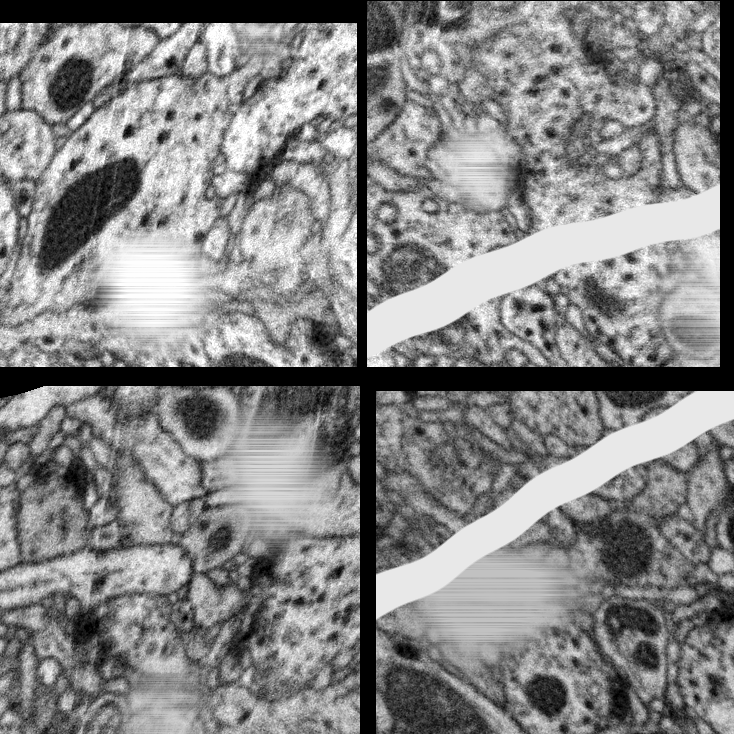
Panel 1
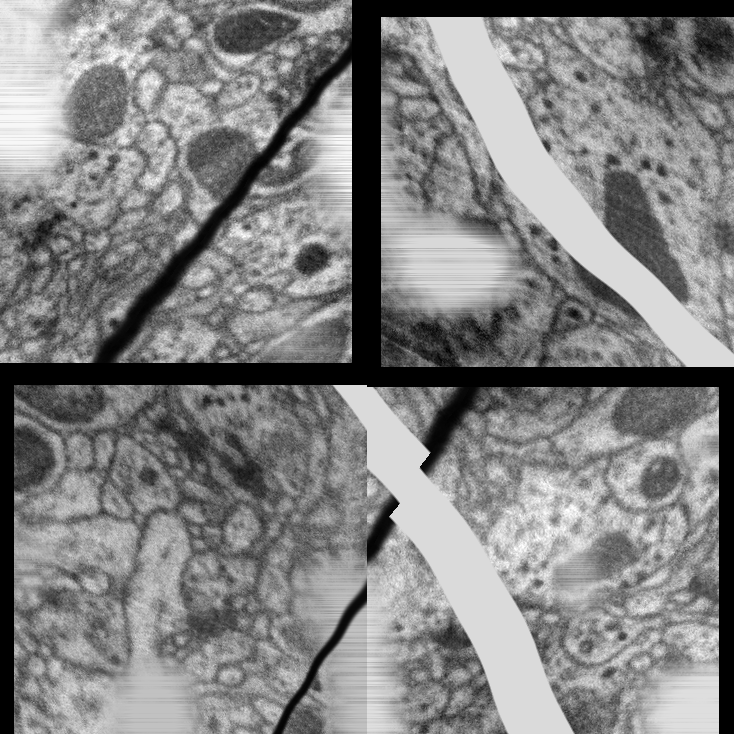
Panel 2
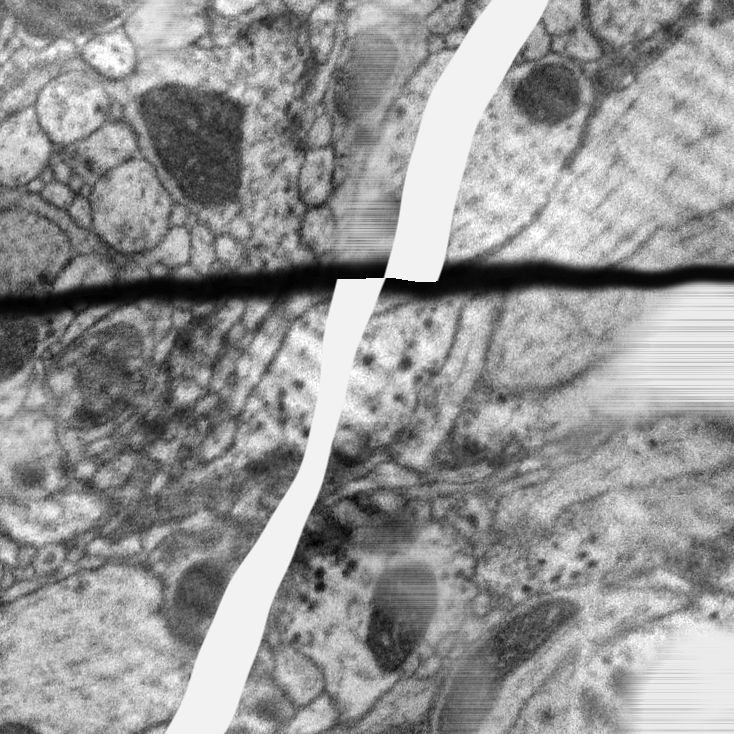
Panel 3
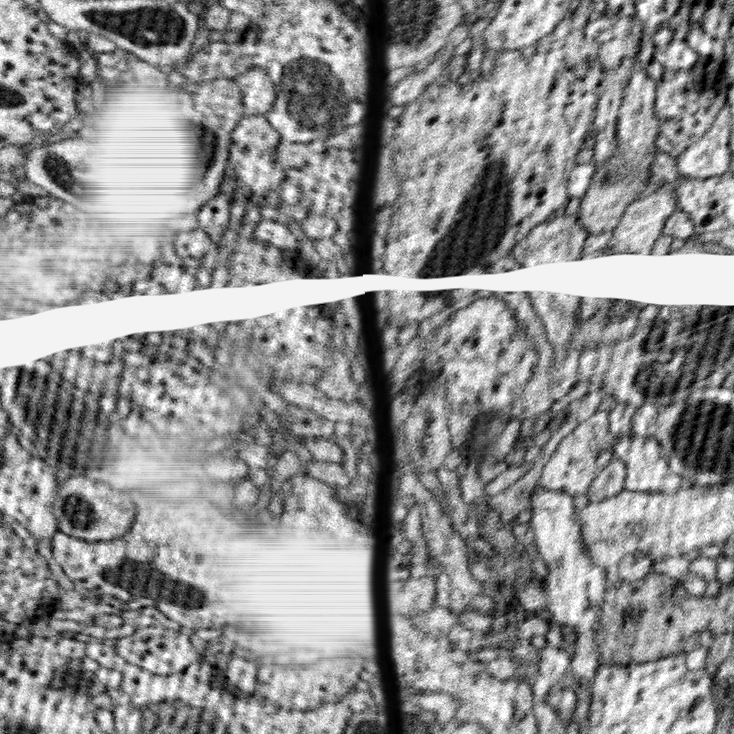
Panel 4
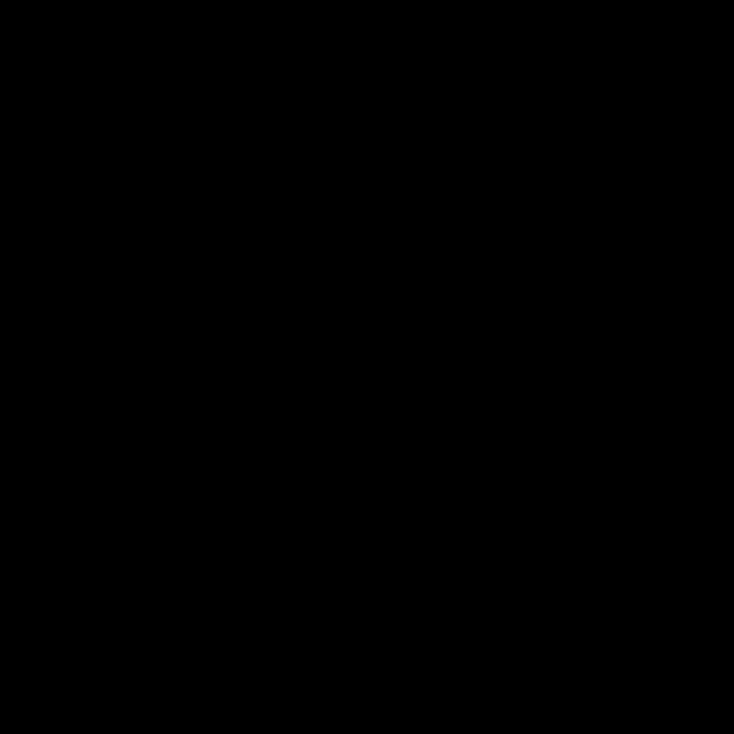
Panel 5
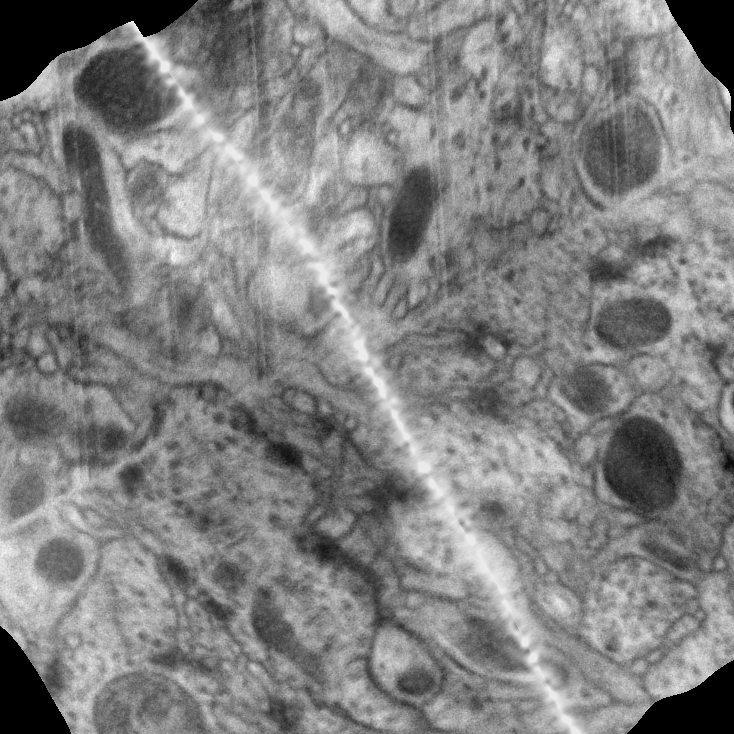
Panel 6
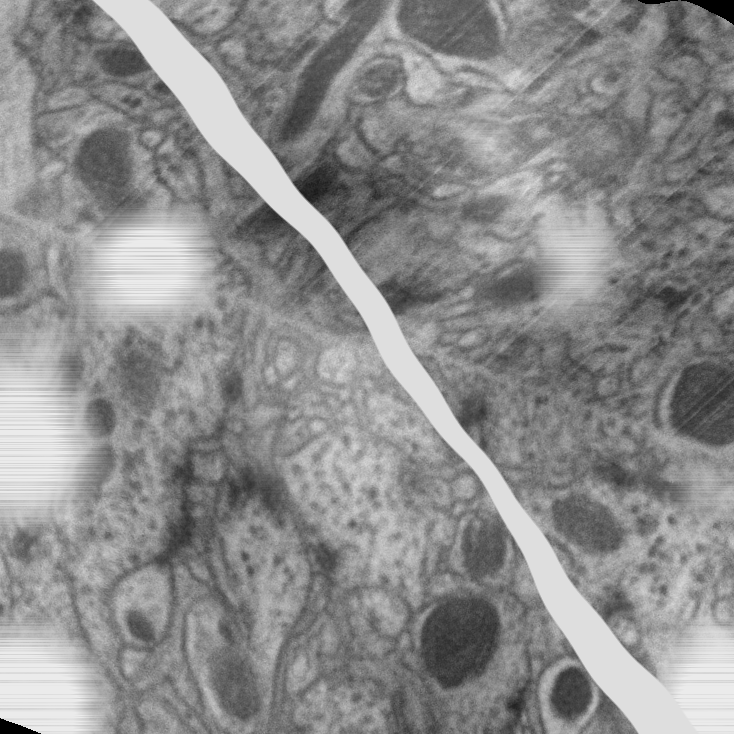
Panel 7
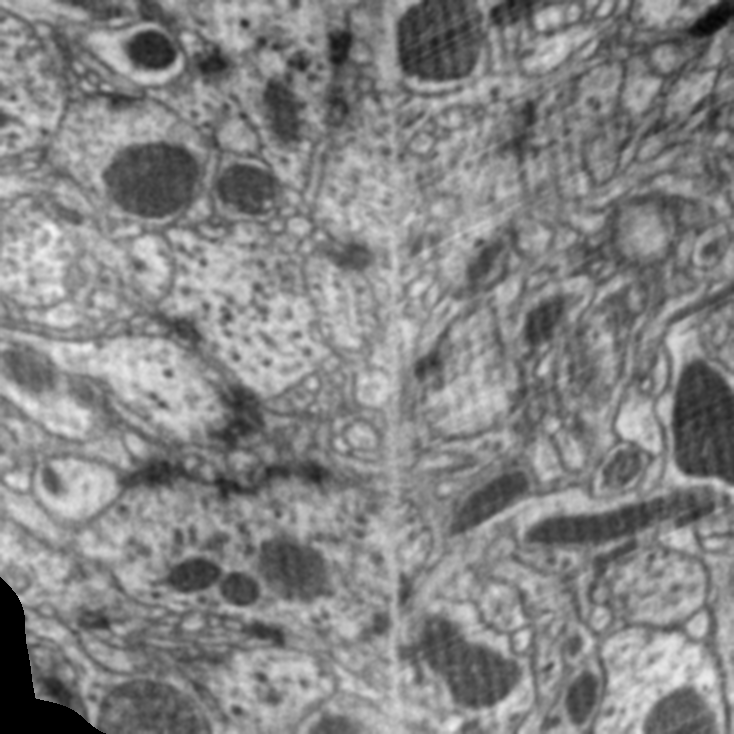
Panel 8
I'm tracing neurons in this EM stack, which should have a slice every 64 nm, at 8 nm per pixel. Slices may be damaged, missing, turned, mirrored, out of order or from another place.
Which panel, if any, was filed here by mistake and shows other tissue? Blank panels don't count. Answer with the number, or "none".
3

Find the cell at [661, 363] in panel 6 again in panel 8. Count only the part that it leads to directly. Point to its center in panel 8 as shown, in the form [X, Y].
[237, 136]

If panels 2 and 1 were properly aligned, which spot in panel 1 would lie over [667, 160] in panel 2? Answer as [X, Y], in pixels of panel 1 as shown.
[160, 214]

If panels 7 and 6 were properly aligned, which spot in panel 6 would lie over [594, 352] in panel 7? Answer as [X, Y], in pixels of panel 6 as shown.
[505, 206]

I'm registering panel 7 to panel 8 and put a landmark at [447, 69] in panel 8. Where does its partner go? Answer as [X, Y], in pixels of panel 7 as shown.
[687, 386]

